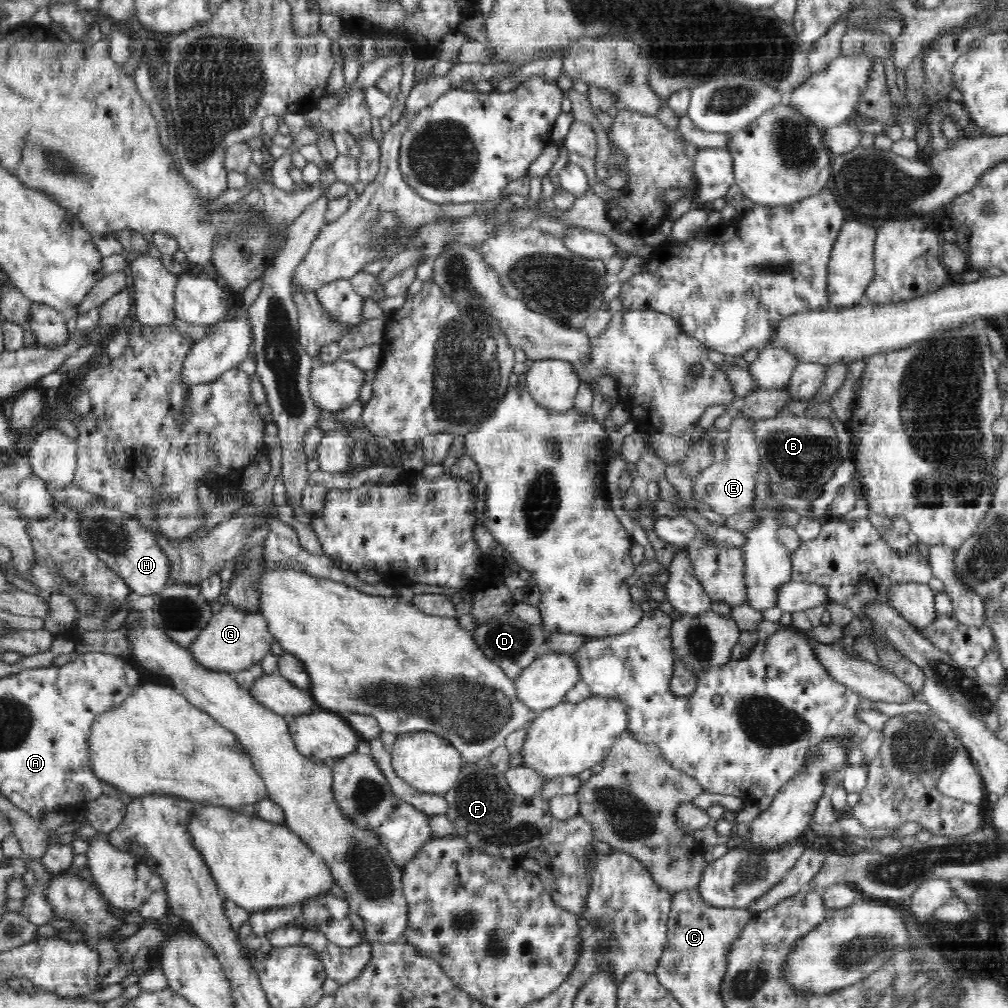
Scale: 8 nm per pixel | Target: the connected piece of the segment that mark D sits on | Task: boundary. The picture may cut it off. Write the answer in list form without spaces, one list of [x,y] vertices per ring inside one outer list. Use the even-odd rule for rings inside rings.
[[[512,612],[505,616],[492,618],[492,620],[478,625],[477,629],[472,632],[474,643],[482,649],[484,655],[498,664],[504,673],[514,680],[540,656],[552,652],[546,643],[549,634],[550,632],[545,630],[543,623],[532,624],[523,621]]]

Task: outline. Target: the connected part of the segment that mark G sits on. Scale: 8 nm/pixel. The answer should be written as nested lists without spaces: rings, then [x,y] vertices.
[[[226,604],[218,613],[213,613],[212,620],[188,649],[201,666],[212,671],[233,674],[261,664],[266,654],[270,653],[273,641],[273,636],[268,631],[268,621],[260,610],[248,613]]]

